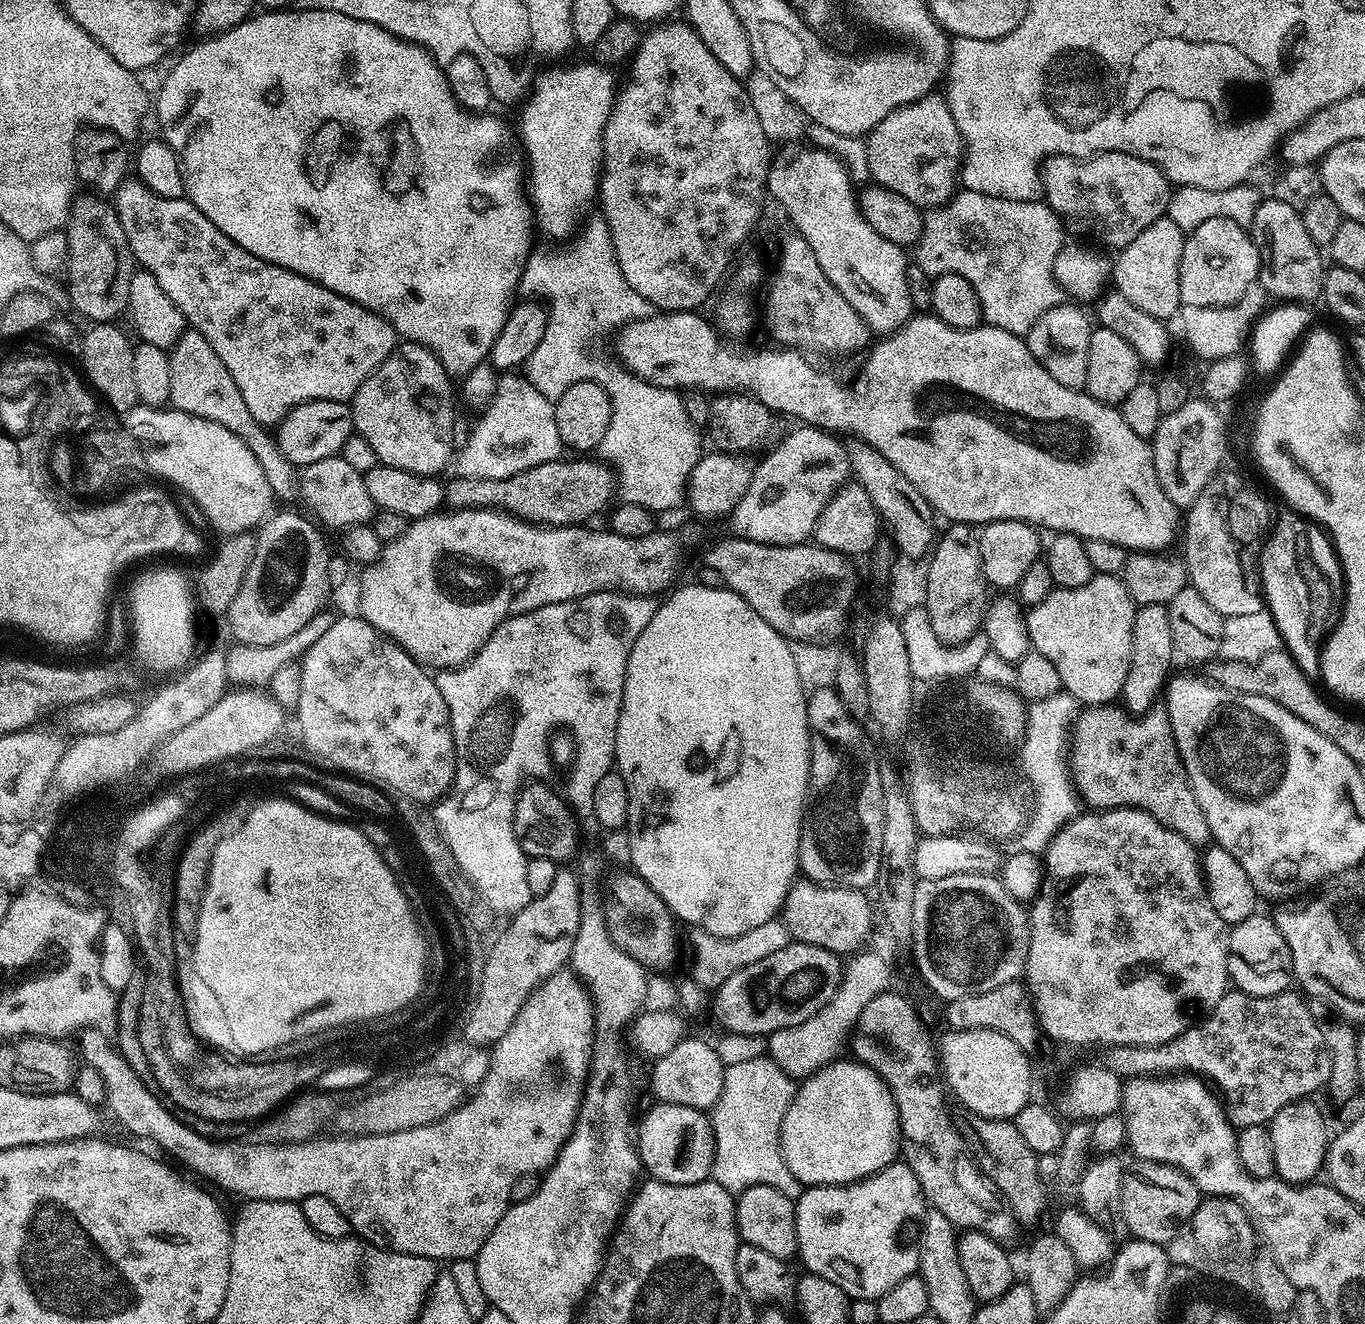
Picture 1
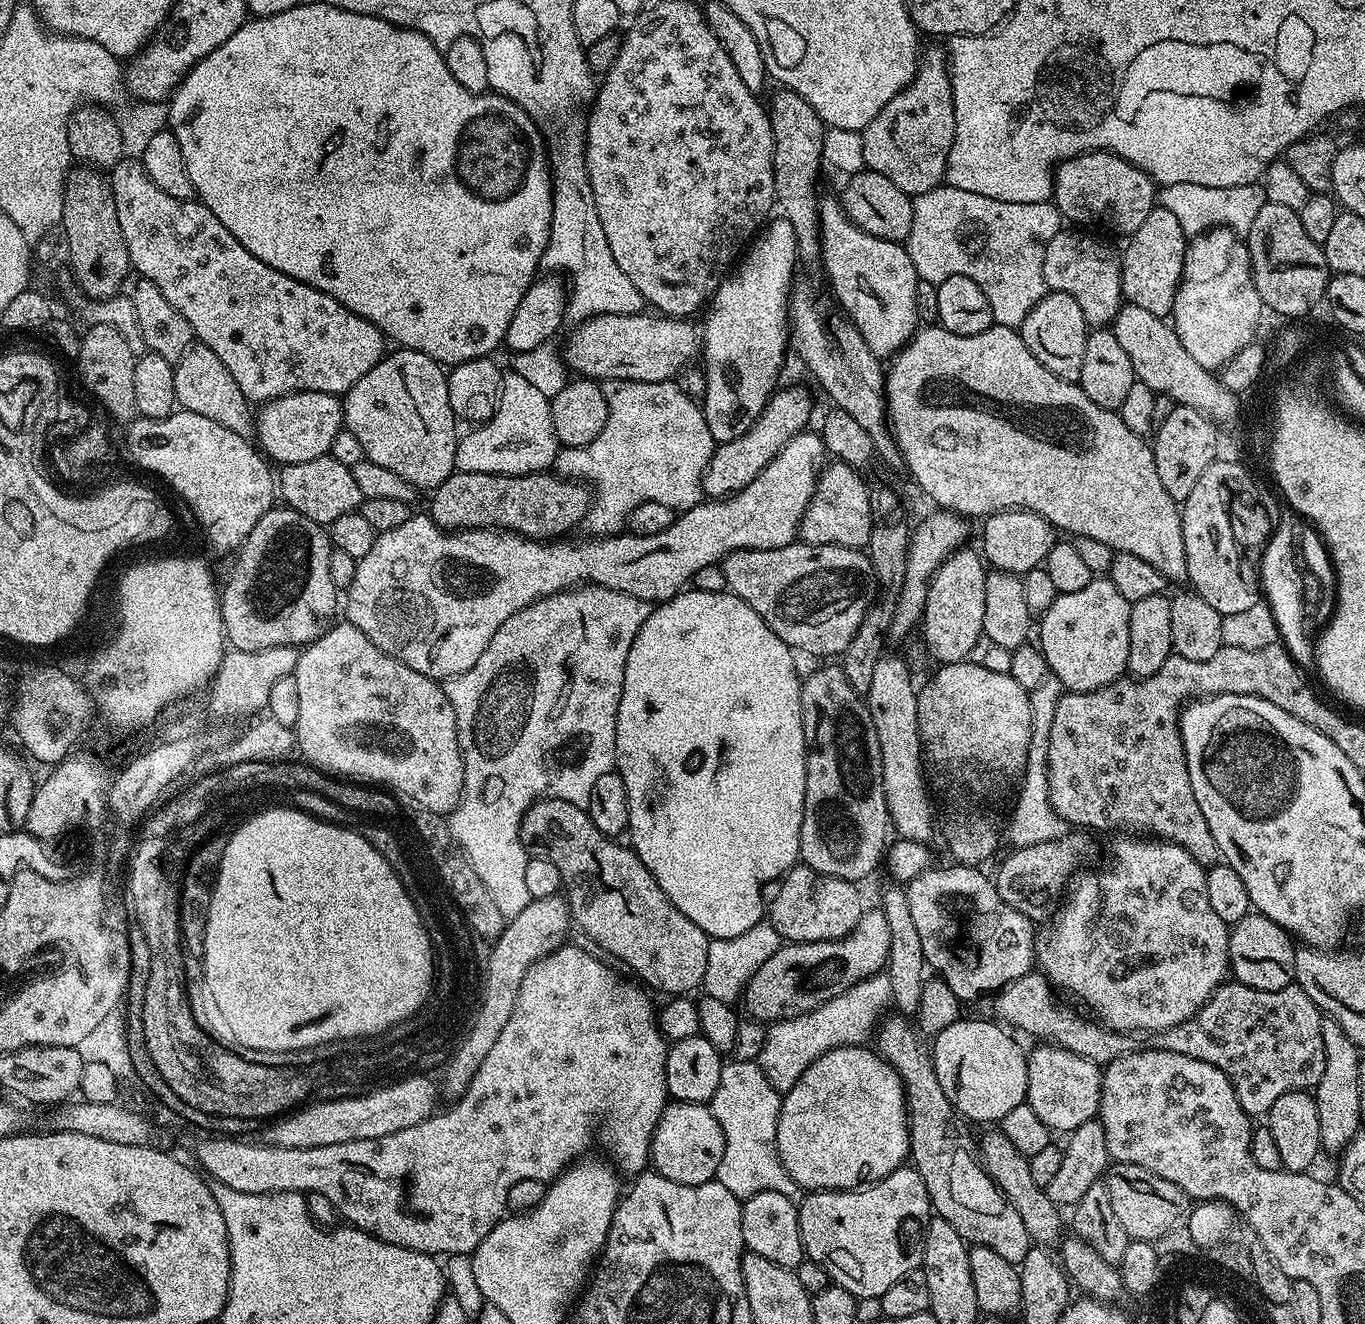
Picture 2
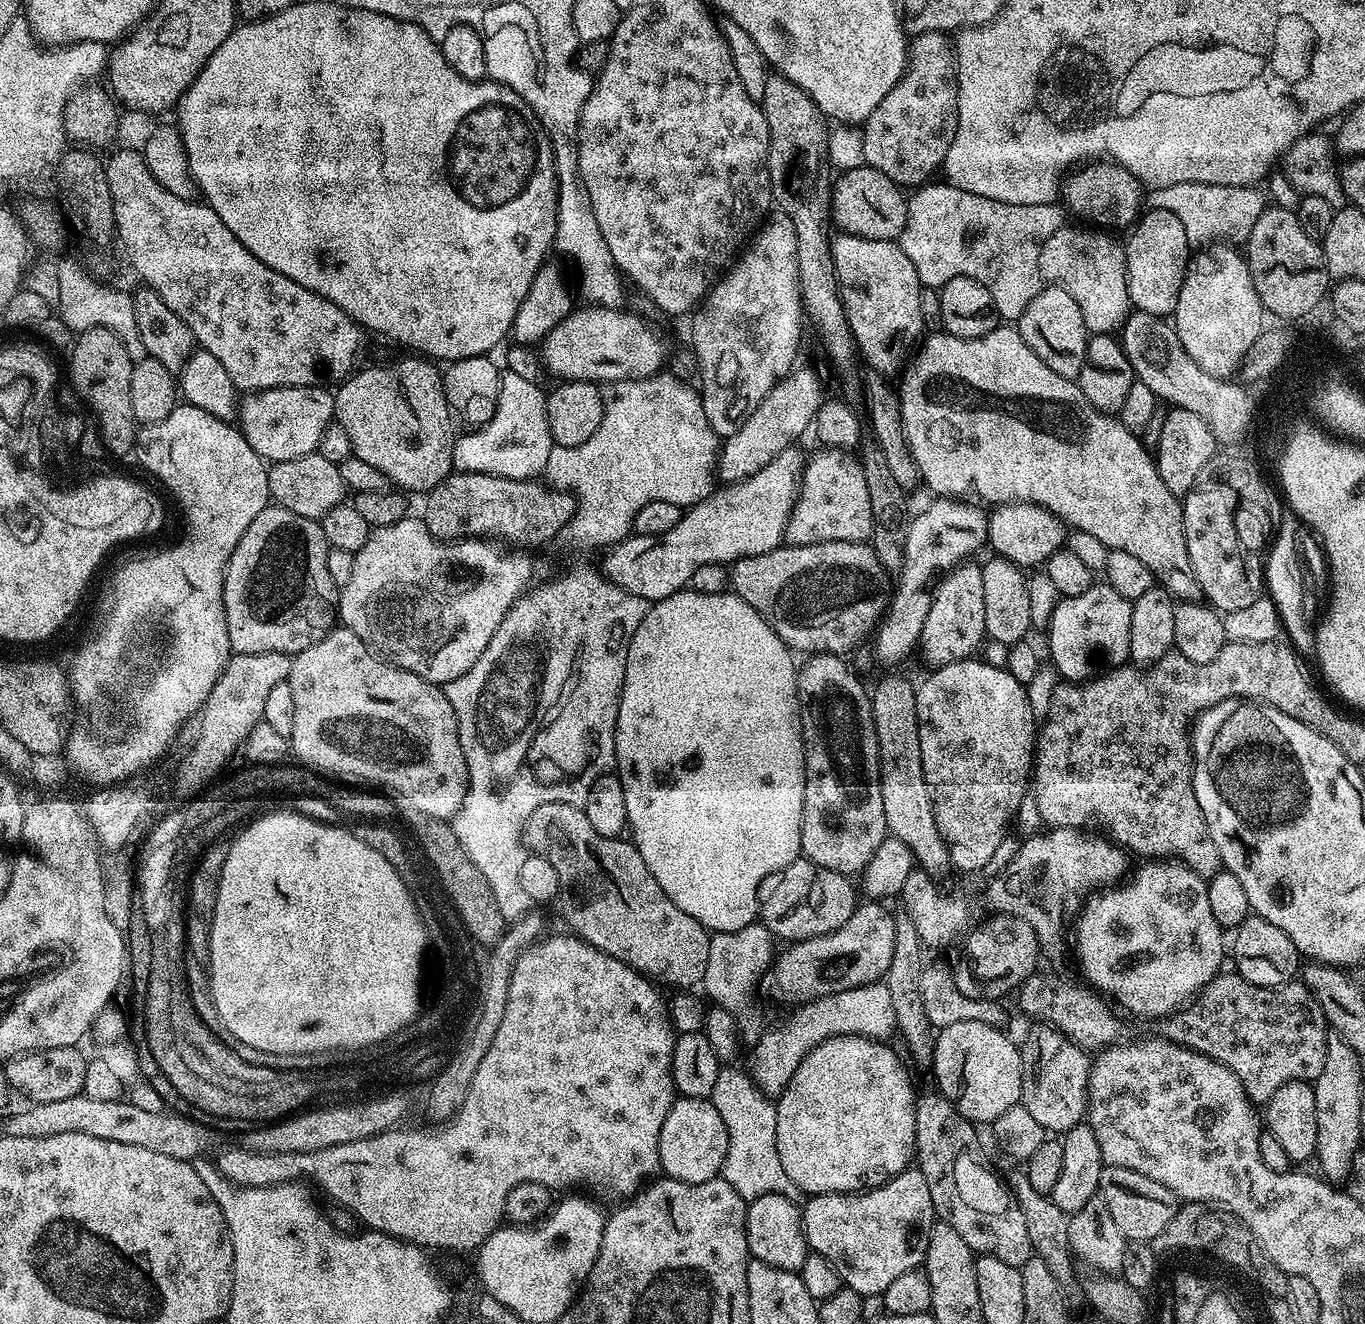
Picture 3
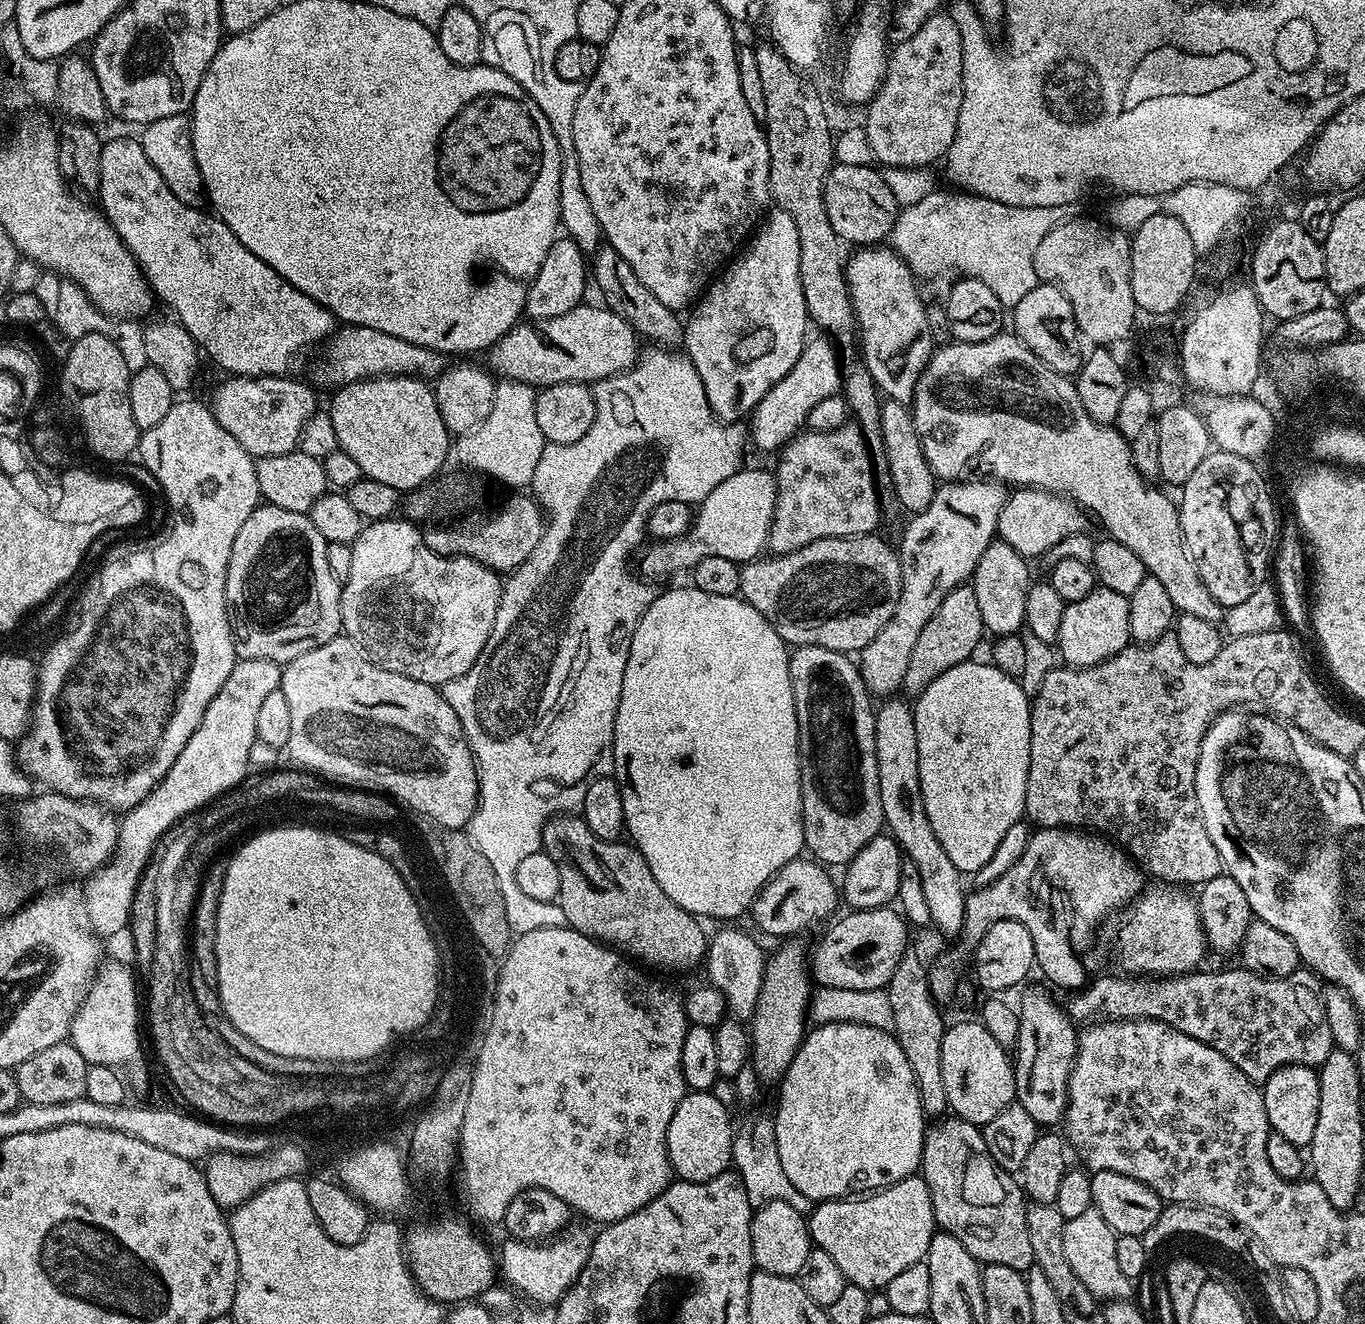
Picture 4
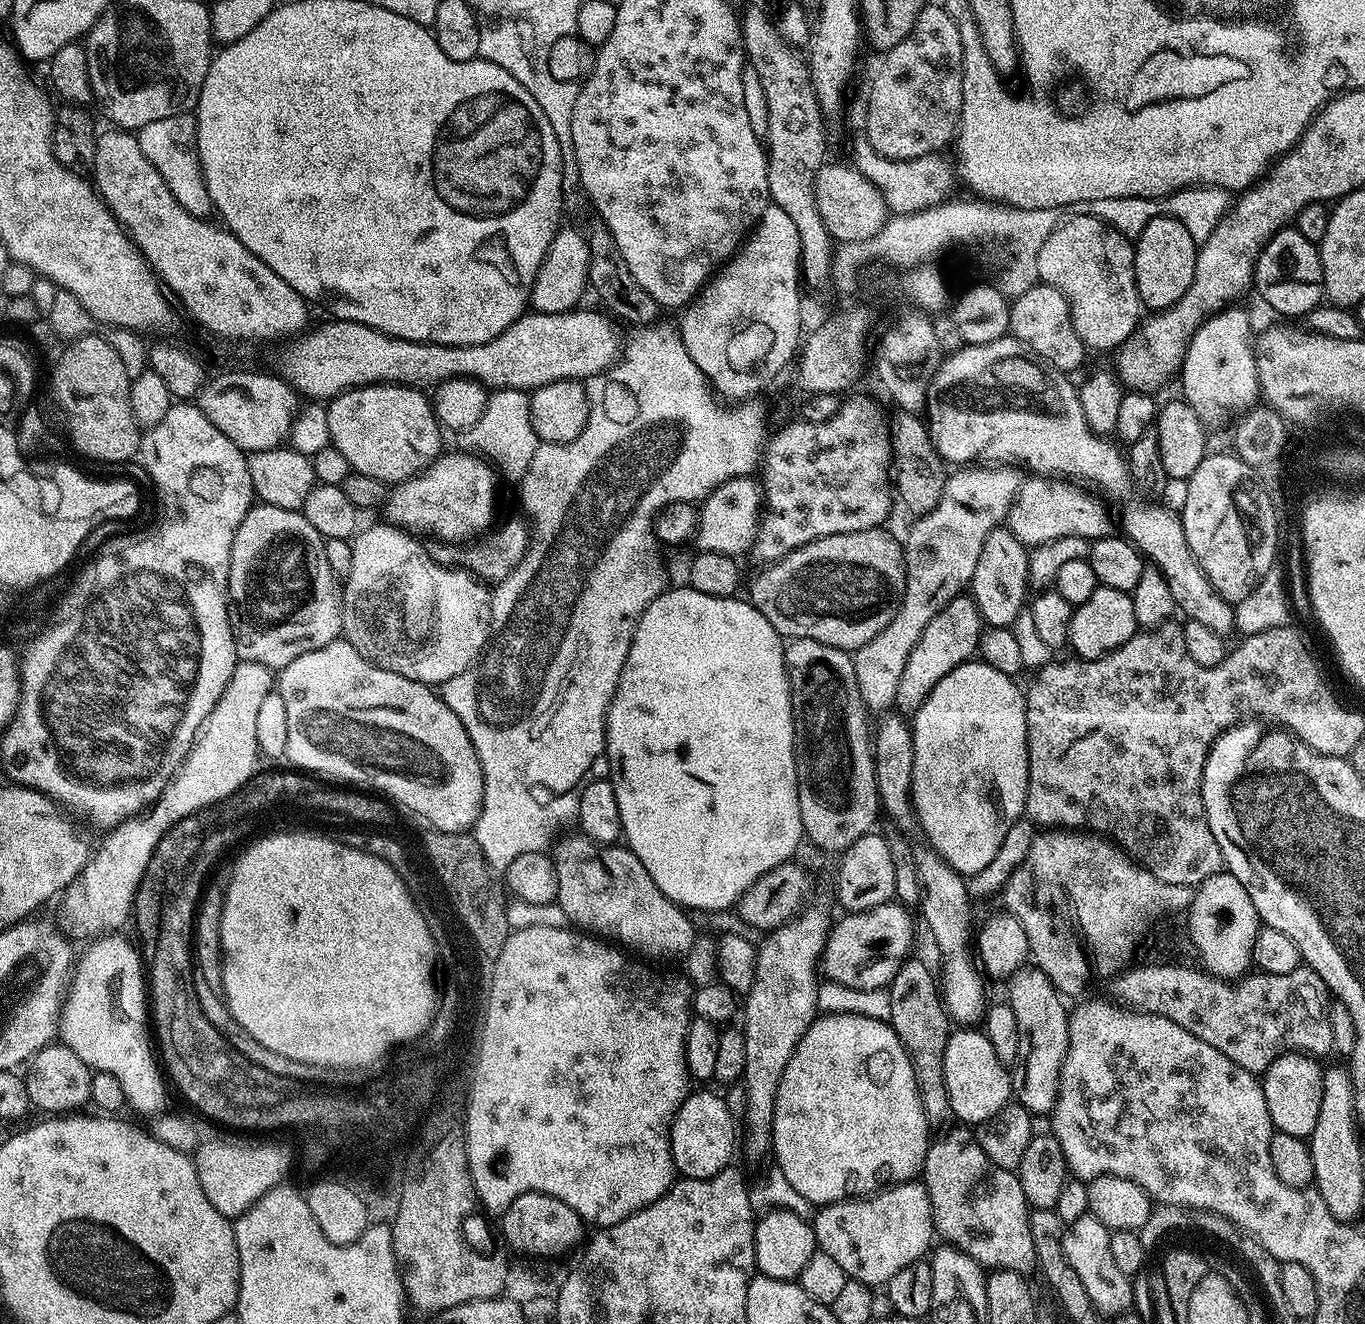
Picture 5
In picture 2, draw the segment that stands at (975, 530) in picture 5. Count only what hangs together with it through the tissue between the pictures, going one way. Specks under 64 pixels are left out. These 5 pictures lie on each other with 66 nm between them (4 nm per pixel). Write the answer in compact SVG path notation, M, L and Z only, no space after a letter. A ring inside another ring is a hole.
M932 510L928 517L920 525L913 527L908 542L908 561L906 562L906 578L897 598L897 609L894 610L894 618L890 629L890 636L900 640L912 632L912 627L921 623L924 615L924 603L928 597L928 583L932 581L933 574L940 569L942 562L956 551L969 543L968 535L972 528L967 519L960 513L951 510Z

